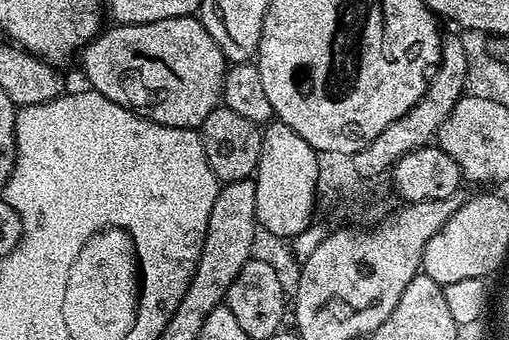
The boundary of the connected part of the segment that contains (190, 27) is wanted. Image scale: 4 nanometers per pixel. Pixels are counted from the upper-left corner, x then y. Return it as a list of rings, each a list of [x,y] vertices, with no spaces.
[[[200,17],[168,18],[167,20],[155,20],[147,24],[131,24],[130,26],[113,24],[110,25],[110,27],[110,30],[108,30],[108,28],[102,29],[97,37],[86,42],[79,54],[81,66],[85,69],[85,78],[89,81],[86,83],[88,83],[92,89],[99,91],[103,96],[107,96],[107,100],[111,100],[115,104],[127,108],[132,114],[137,114],[140,118],[148,118],[150,122],[158,122],[164,126],[183,128],[184,130],[199,128],[203,124],[203,120],[207,120],[207,116],[211,116],[211,112],[217,106],[222,105],[223,95],[225,93],[227,63],[223,52],[219,48],[219,44],[215,44],[211,32],[207,32],[207,28],[203,28]]]

